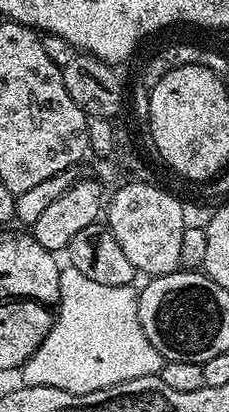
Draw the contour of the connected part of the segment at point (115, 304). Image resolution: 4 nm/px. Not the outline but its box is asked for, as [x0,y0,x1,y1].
[20,267,164,393]

